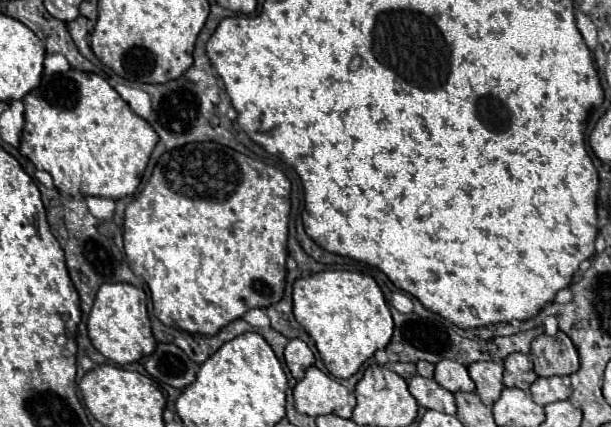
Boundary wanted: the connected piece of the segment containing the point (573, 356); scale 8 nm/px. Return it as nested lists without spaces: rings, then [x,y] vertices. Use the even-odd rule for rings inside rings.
[[[559,331],[555,337],[539,335],[531,343],[531,357],[535,361],[535,373],[541,377],[551,375],[571,375],[579,369],[579,353],[573,341]],[[539,357],[543,357],[547,363],[541,365]]]

